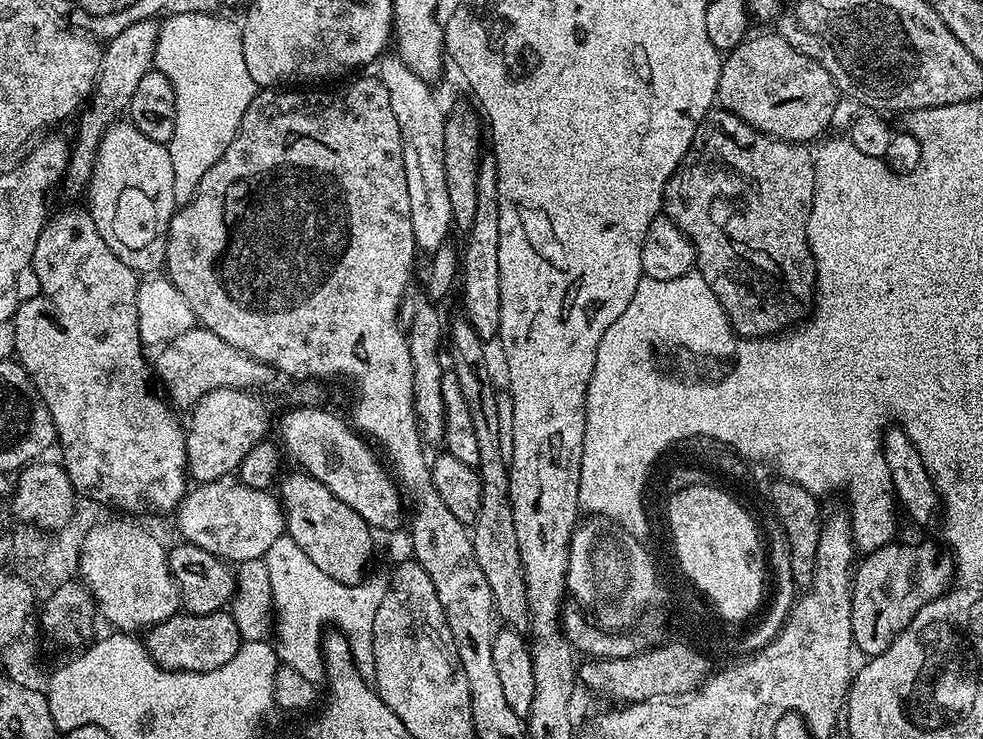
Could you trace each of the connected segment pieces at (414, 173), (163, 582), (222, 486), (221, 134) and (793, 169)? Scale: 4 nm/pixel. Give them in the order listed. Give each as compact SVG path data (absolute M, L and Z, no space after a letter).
M388 54L379 61L378 78L390 94L390 110L398 121L402 142L402 162L406 170L406 191L410 194L410 226L414 226L414 242L421 253L437 252L449 239L448 231L453 231L450 193L446 191L446 166L444 165L444 117L446 112L439 108L433 89L409 70L396 54Z
M100 524L97 528L92 528L84 536L84 541L79 541L78 544L78 576L82 581L82 584L88 590L89 596L92 597L96 602L96 606L99 615L105 616L110 623L113 624L113 629L119 630L124 634L136 634L141 630L147 630L155 626L155 624L161 624L166 622L171 616L177 615L181 611L180 607L180 596L176 593L176 586L172 582L172 577L168 574L168 561L166 559L166 548L165 545L160 545L154 537L148 532L143 532L140 528L135 528L132 524Z
M216 480L213 484L193 487L185 495L174 513L179 539L218 556L225 562L232 560L259 561L286 532L283 507L271 491L247 488L239 482Z
M206 13L169 15L165 21L167 23L160 26L160 36L156 40L155 71L161 72L171 82L176 95L176 125L167 148L174 166L174 198L180 206L191 201L198 182L202 182L202 174L206 174L206 170L210 170L210 166L214 166L214 162L222 158L222 154L236 137L242 114L258 91L256 83L250 78L250 70L246 70L240 37L241 25L231 24L220 17L218 14Z
M712 132L705 140L703 135L697 134L690 150L684 155L682 162L676 167L668 184L664 187L662 205L663 215L672 223L677 224L682 230L682 234L691 240L692 247L696 250L695 267L698 269L700 277L707 282L720 305L724 307L724 313L732 322L733 332L741 338L768 338L773 334L785 331L793 322L807 317L813 307L816 290L817 266L815 260L812 259L812 252L808 249L808 219L812 215L814 190L818 179L813 153L807 152L808 148L803 143L771 138L756 139L760 140L746 145L745 148L739 148L735 138L727 136L724 132Z

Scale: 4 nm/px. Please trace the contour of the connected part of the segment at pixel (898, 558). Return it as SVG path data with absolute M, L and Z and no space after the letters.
M901 542L887 544L876 552L867 553L864 561L857 563L854 568L852 582L852 642L857 653L865 652L865 657L871 658L882 654L894 642L894 638L909 622L932 600L949 591L956 576L956 566L951 551L945 550L939 543L920 544L916 549L906 548Z

